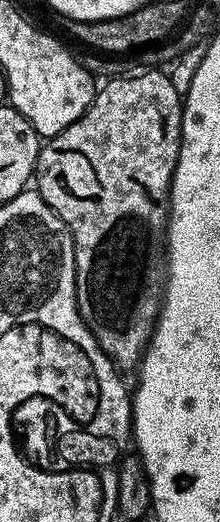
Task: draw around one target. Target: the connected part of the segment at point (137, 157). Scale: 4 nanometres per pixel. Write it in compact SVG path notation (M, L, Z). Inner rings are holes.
M143 69L138 72L140 75L128 74L126 77L111 77L107 83L98 88L91 106L86 113L73 125L69 125L60 135L50 136L40 146L39 156L35 162L35 173L33 176L34 190L39 192L40 197L65 221L65 225L71 231L71 236L75 242L75 292L77 293L77 305L83 318L84 325L93 333L97 345L107 354L108 359L116 368L123 367L138 368L139 361L143 357L143 351L147 347L147 342L151 340L151 334L155 328L155 322L159 319L159 309L163 298L165 286L165 232L167 229L167 212L169 210L169 200L171 198L171 178L177 165L179 156L179 146L181 145L181 125L183 124L183 99L181 91L175 88L175 83L170 74L162 69ZM123 223L123 240L120 243L111 243L111 238L119 231L119 226Z

